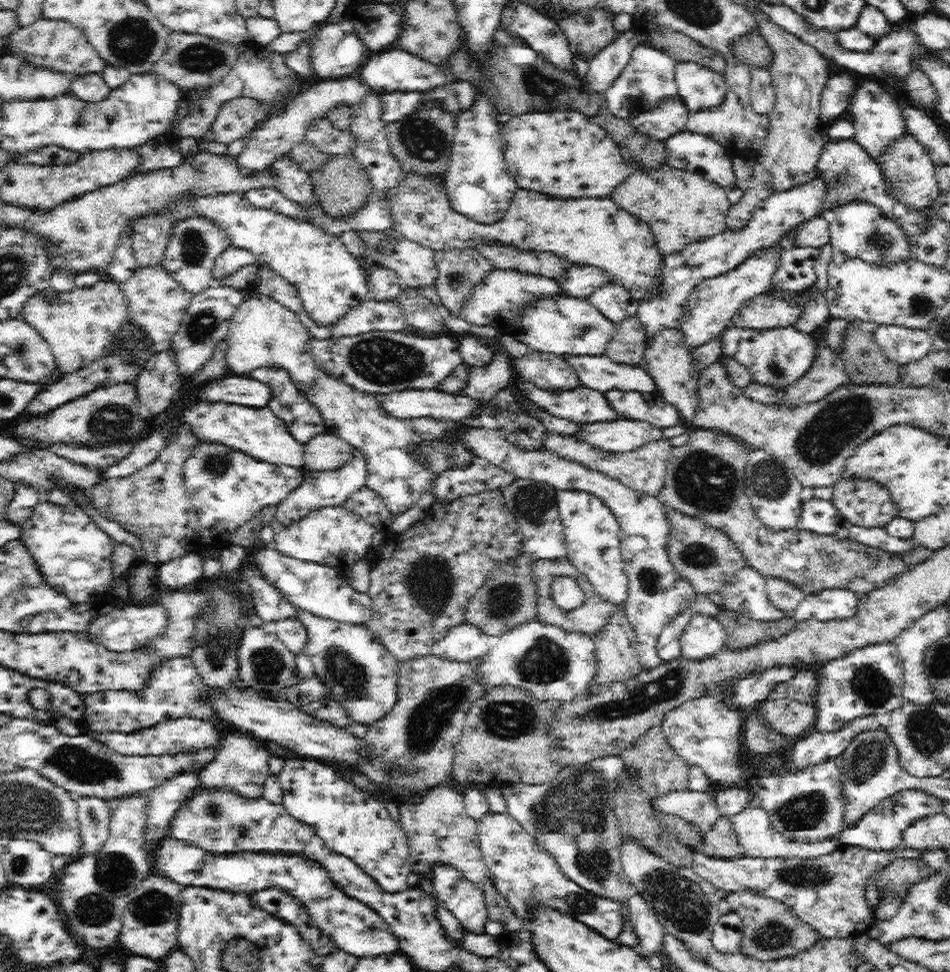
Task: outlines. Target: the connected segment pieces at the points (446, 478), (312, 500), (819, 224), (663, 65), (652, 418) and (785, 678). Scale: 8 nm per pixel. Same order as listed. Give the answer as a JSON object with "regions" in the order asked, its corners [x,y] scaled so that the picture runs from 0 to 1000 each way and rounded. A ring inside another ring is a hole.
{"regions":[[[[503,470],[493,481],[469,484],[456,495],[460,515],[473,515],[491,508],[501,508],[513,504],[535,502],[545,491],[536,484],[518,477],[512,471]]],[[[376,464],[368,471],[368,475],[360,477],[352,484],[326,485],[324,484],[319,497],[303,509],[303,512],[296,516],[291,523],[291,537],[302,542],[304,539],[320,535],[326,527],[332,527],[339,522],[358,521],[367,513],[373,506],[379,504],[386,497],[387,490],[386,471],[384,467]]],[[[857,222],[852,227],[844,229],[841,234],[827,244],[824,255],[834,253],[846,253],[863,256],[875,251],[875,231],[865,222]],[[840,242],[840,246],[835,246]]],[[[672,46],[665,51],[659,70],[655,72],[644,88],[636,95],[640,113],[646,119],[664,122],[691,111],[697,105],[697,100],[714,98],[711,81],[713,66],[713,62],[709,62],[703,55]]],[[[643,401],[639,408],[653,426],[663,431],[680,433],[696,441],[716,436],[715,422],[695,407]]],[[[839,683],[813,685],[806,689],[796,689],[783,697],[774,706],[774,715],[769,718],[773,725],[793,728],[800,720],[804,720],[816,710],[817,704],[829,702],[844,689]]]]}

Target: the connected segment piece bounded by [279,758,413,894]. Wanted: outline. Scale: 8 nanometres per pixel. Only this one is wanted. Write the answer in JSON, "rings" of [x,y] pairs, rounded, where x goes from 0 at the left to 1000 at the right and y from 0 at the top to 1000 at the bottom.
{"rings":[[[316,780],[300,783],[298,789],[294,800],[299,811],[298,828],[305,840],[327,850],[345,873],[368,883],[404,918],[417,920],[429,915],[429,900],[435,897],[432,870],[404,825],[378,815],[347,786]]]}

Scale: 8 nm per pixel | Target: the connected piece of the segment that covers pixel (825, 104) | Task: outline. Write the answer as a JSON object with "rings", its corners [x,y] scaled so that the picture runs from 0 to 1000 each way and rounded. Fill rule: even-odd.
{"rings":[[[891,74],[873,80],[864,97],[863,126],[873,130],[891,115],[899,84],[899,80]]]}

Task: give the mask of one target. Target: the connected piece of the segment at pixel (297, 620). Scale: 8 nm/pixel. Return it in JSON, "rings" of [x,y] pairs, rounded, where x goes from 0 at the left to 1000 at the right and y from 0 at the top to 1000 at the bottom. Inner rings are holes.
{"rings":[[[301,634],[295,638],[264,638],[265,645],[274,645],[280,652],[291,653],[307,671],[316,671],[324,660],[323,642],[315,634]]]}

